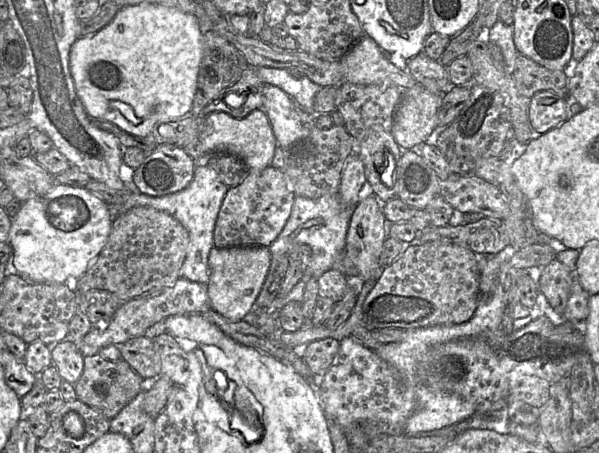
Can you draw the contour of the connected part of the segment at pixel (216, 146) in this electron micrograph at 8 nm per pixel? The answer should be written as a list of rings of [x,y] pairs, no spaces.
[[[260,108],[245,118],[237,119],[225,112],[213,112],[205,118],[205,128],[200,135],[206,155],[224,151],[242,159],[249,171],[260,171],[268,166],[274,156],[277,141],[266,112]]]

